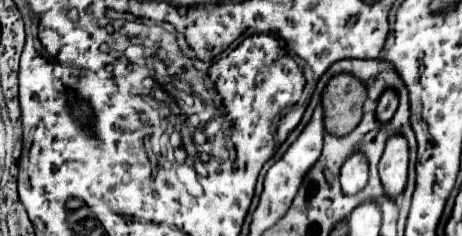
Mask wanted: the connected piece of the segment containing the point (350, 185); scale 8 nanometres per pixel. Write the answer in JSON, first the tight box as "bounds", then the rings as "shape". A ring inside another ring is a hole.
{"bounds":[341,154,367,196],"shape":[[[353,154],[341,168],[341,188],[345,196],[357,196],[367,186],[367,160],[363,154]]]}

